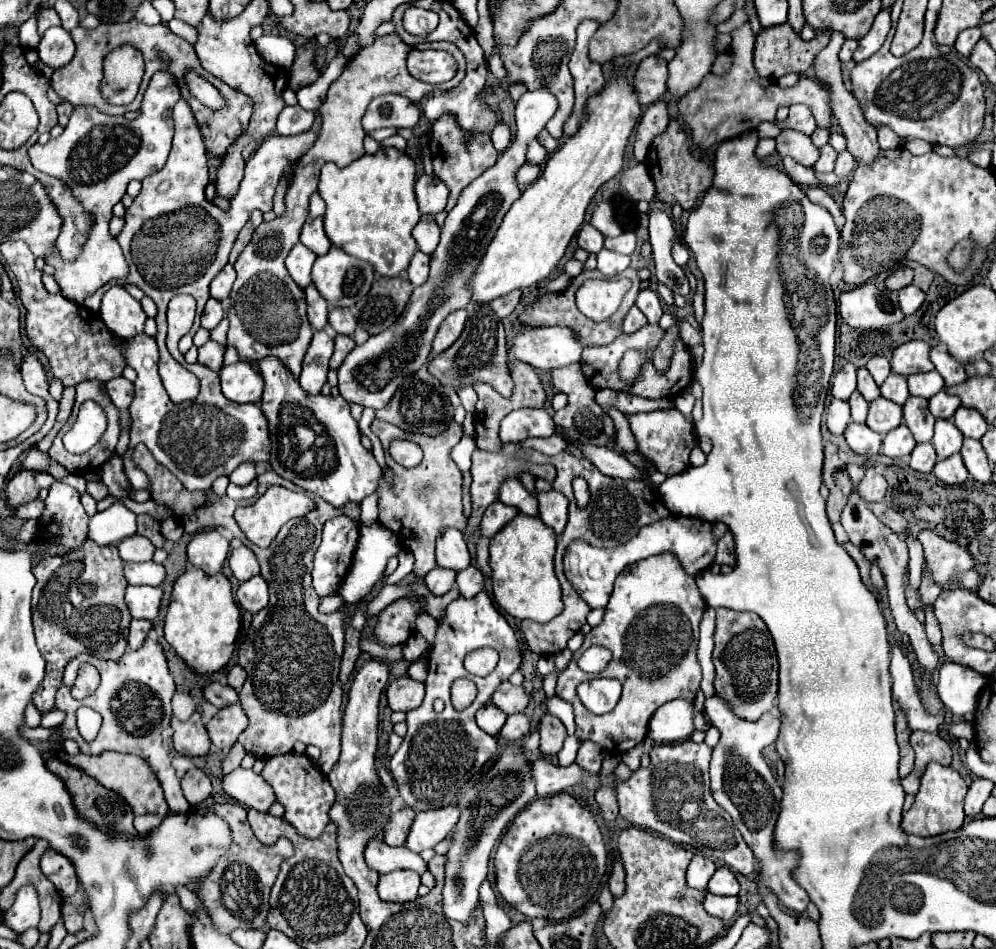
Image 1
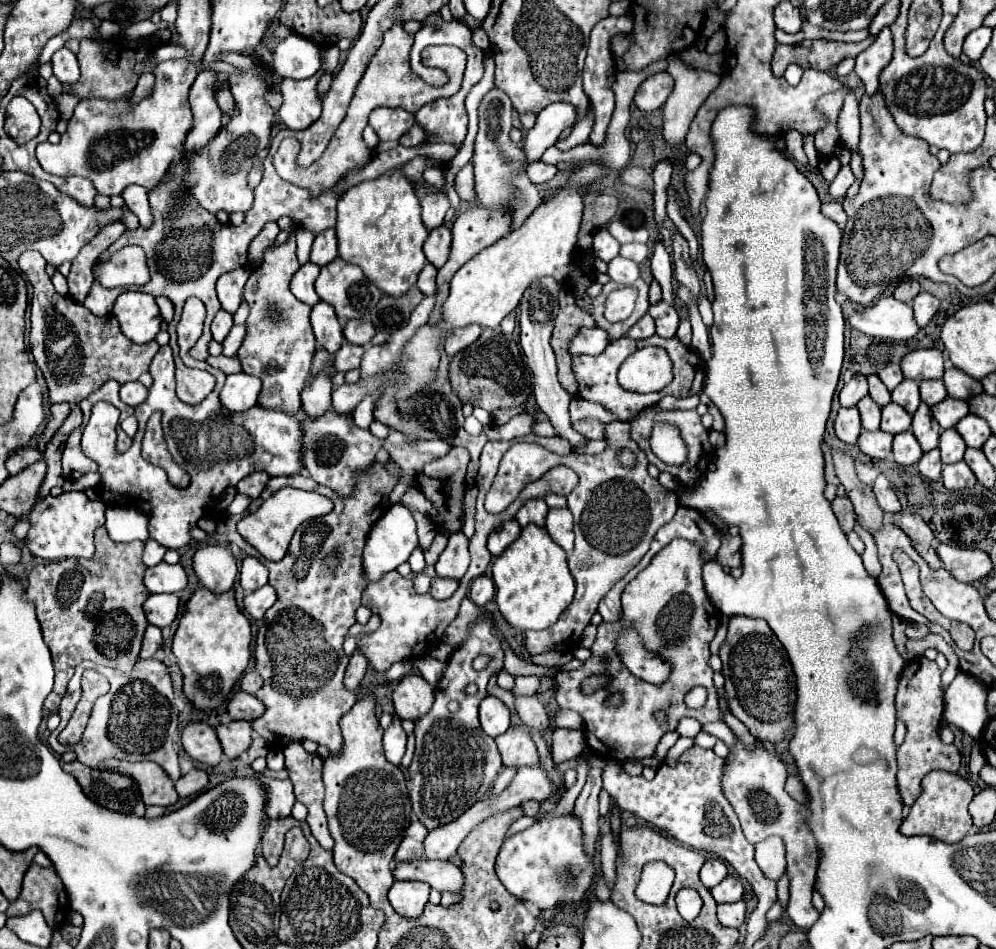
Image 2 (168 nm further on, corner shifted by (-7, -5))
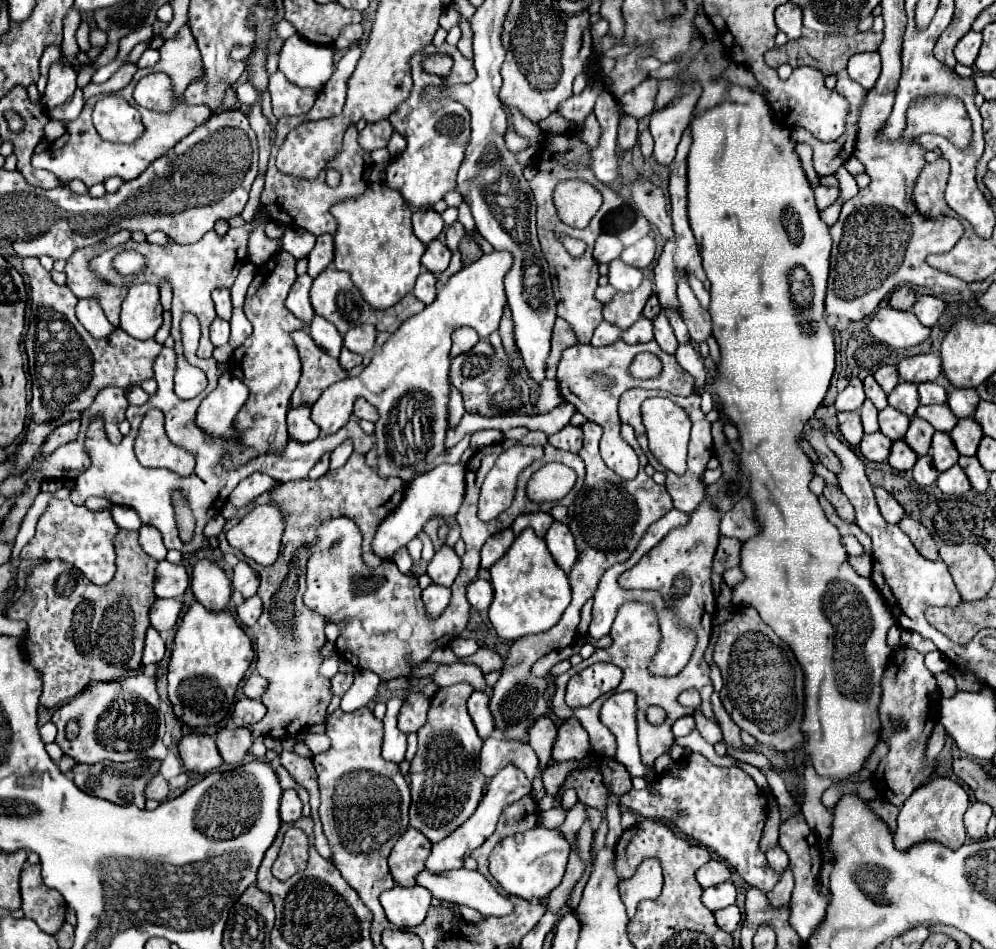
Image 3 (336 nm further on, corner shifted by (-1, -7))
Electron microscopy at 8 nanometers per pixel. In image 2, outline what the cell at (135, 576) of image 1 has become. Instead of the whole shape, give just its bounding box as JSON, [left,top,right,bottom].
[144,561,188,593]

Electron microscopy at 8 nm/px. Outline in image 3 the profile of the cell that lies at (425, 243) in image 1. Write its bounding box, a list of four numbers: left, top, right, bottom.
[422,239,450,275]

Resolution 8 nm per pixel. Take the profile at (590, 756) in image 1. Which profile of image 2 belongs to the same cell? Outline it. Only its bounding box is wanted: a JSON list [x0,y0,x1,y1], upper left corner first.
[574,767,602,857]

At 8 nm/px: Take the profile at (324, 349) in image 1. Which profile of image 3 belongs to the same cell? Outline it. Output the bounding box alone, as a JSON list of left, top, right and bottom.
[288,405,320,443]

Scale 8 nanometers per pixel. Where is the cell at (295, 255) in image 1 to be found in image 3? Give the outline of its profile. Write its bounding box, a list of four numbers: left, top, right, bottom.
[286,273,314,323]

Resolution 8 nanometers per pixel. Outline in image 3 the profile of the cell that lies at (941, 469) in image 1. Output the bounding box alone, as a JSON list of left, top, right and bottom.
[936,465,970,495]

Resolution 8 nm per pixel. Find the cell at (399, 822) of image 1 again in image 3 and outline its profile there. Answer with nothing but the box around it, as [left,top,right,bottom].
[388,827,432,887]

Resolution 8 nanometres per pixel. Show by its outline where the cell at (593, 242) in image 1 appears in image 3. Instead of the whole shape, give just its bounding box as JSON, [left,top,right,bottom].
[594,235,622,263]

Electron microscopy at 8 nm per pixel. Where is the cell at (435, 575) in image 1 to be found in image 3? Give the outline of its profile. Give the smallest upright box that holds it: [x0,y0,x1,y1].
[422,585,450,617]

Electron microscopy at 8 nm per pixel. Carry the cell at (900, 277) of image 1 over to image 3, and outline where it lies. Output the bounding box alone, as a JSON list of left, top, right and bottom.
[890,287,916,311]

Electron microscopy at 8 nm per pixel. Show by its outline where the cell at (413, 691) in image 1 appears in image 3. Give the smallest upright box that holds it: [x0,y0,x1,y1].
[398,689,430,733]

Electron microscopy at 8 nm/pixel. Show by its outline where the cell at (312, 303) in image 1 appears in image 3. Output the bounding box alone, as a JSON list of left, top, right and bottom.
[310,315,342,357]

